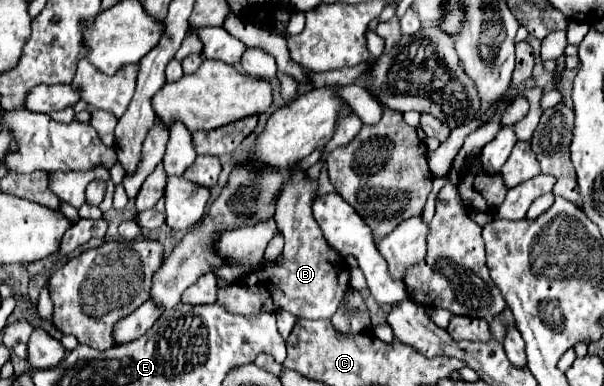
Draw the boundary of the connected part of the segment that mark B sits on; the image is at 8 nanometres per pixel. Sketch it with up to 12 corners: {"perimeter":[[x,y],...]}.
{"perimeter":[[291,178],[275,208],[283,262],[219,286],[247,318],[357,312],[349,266],[311,214],[317,182]]}

